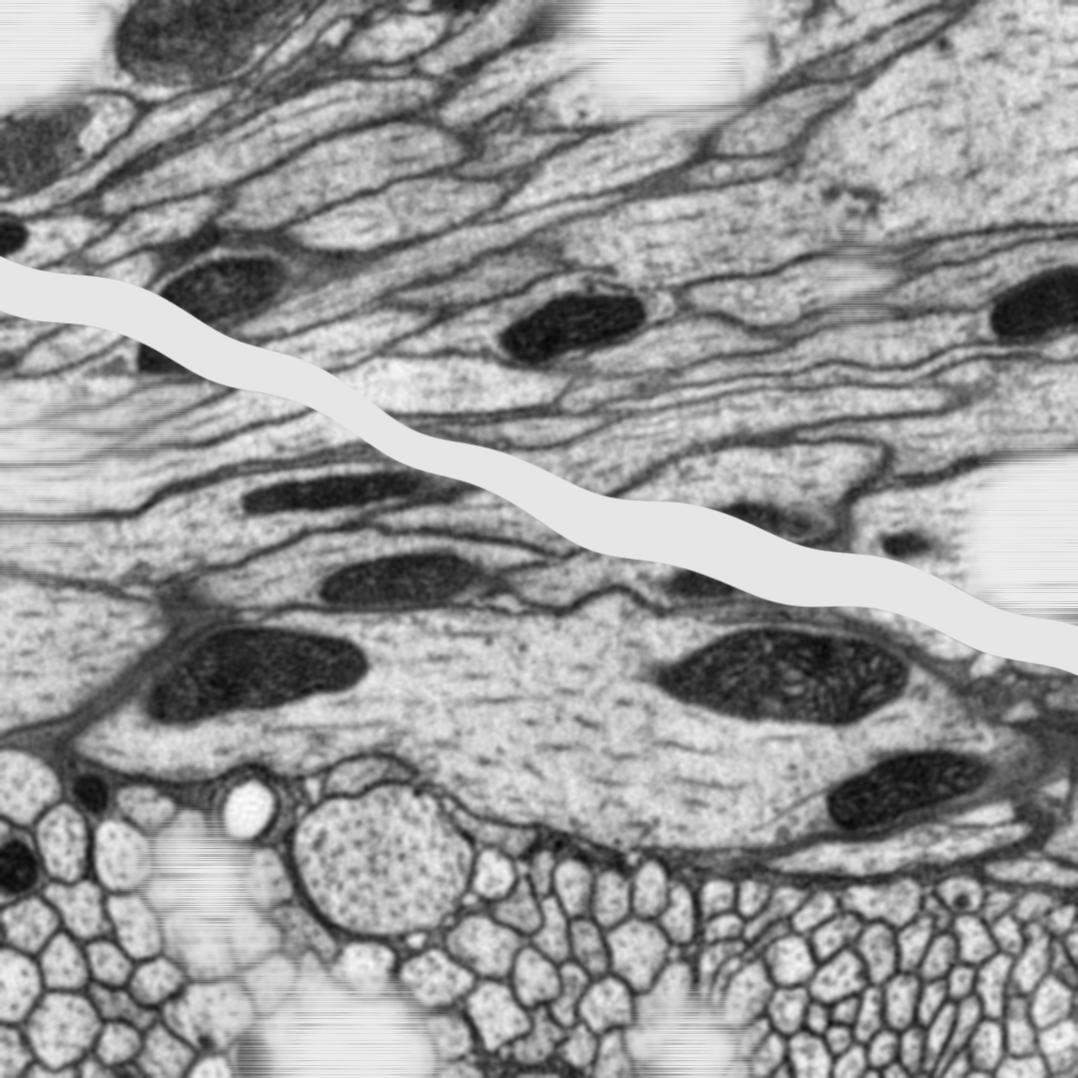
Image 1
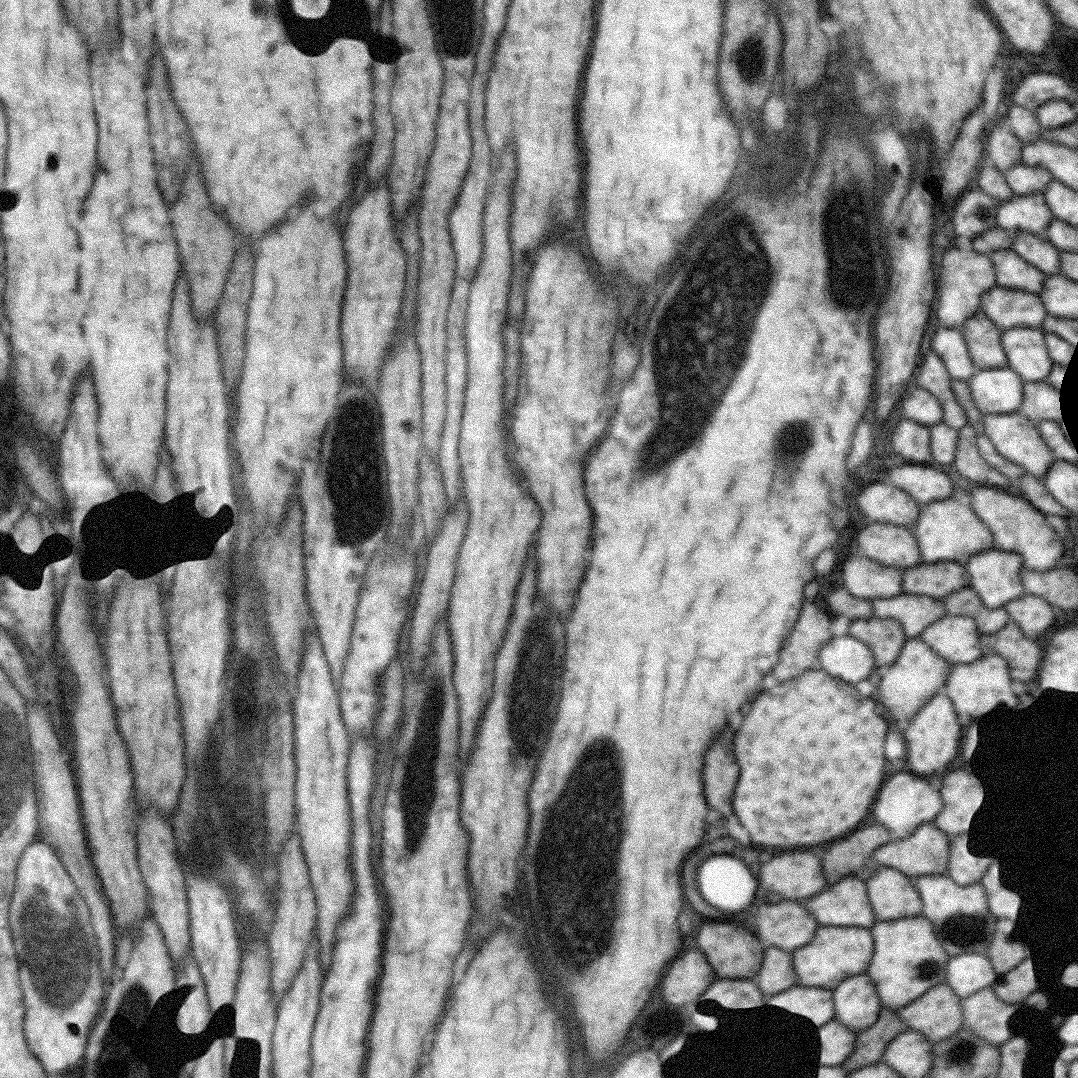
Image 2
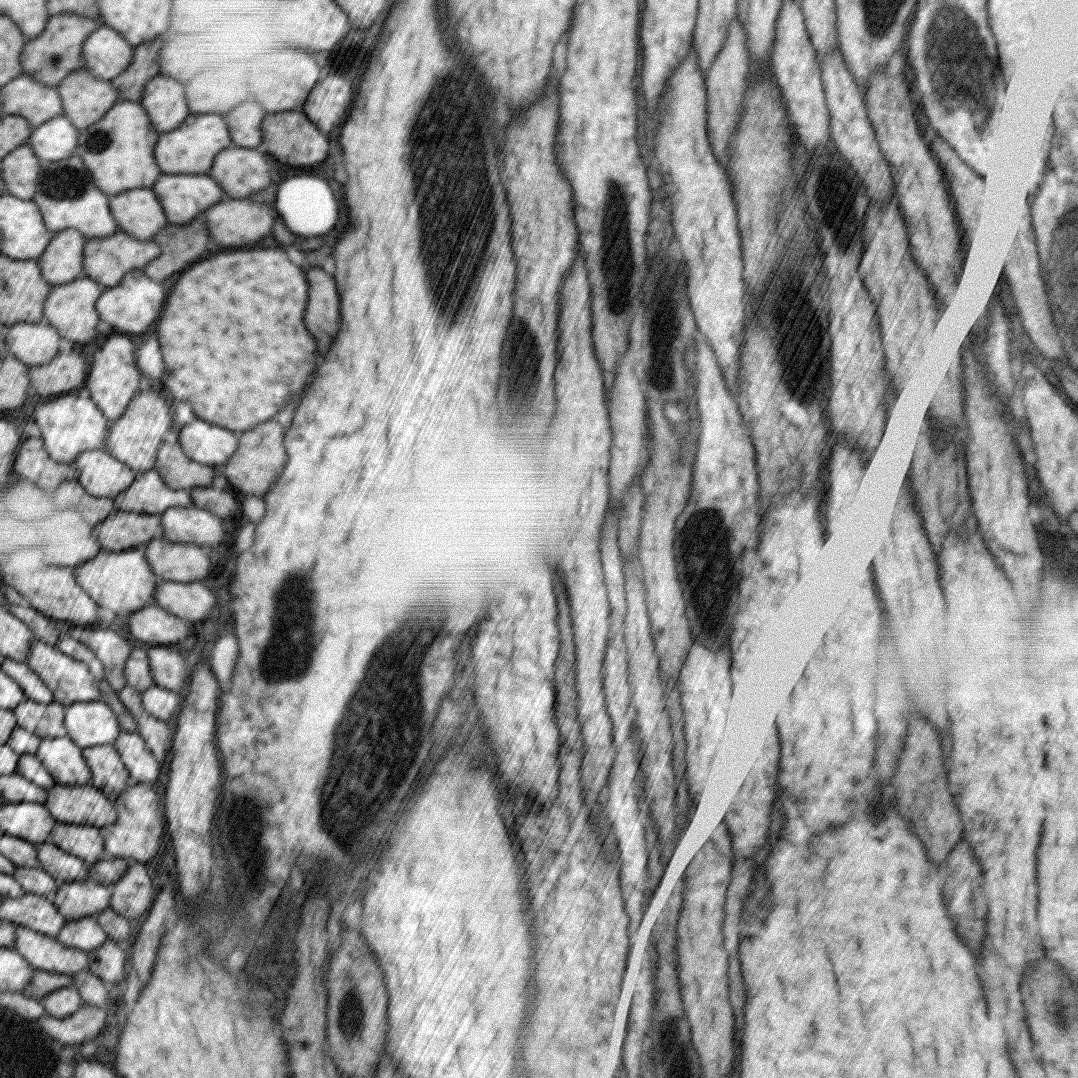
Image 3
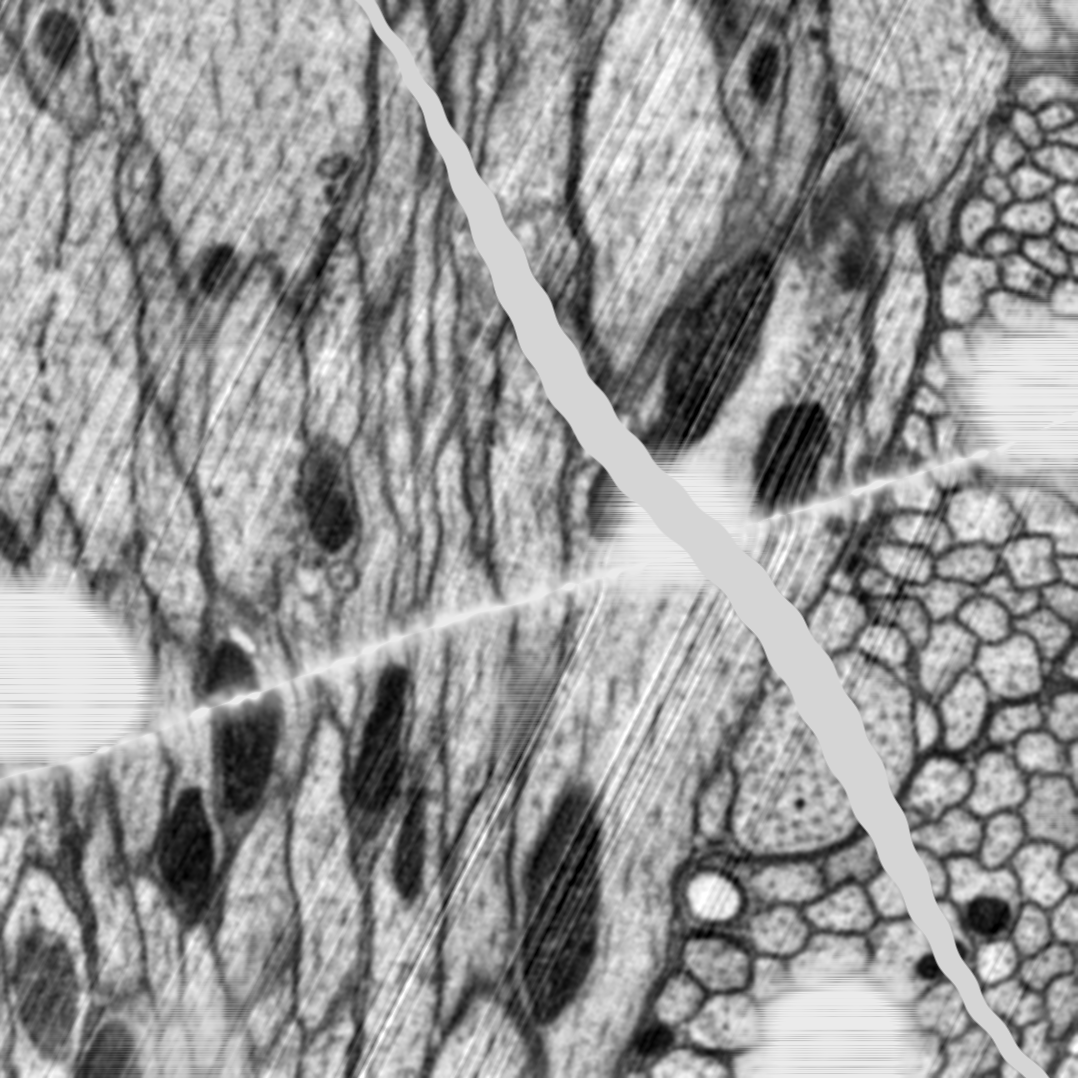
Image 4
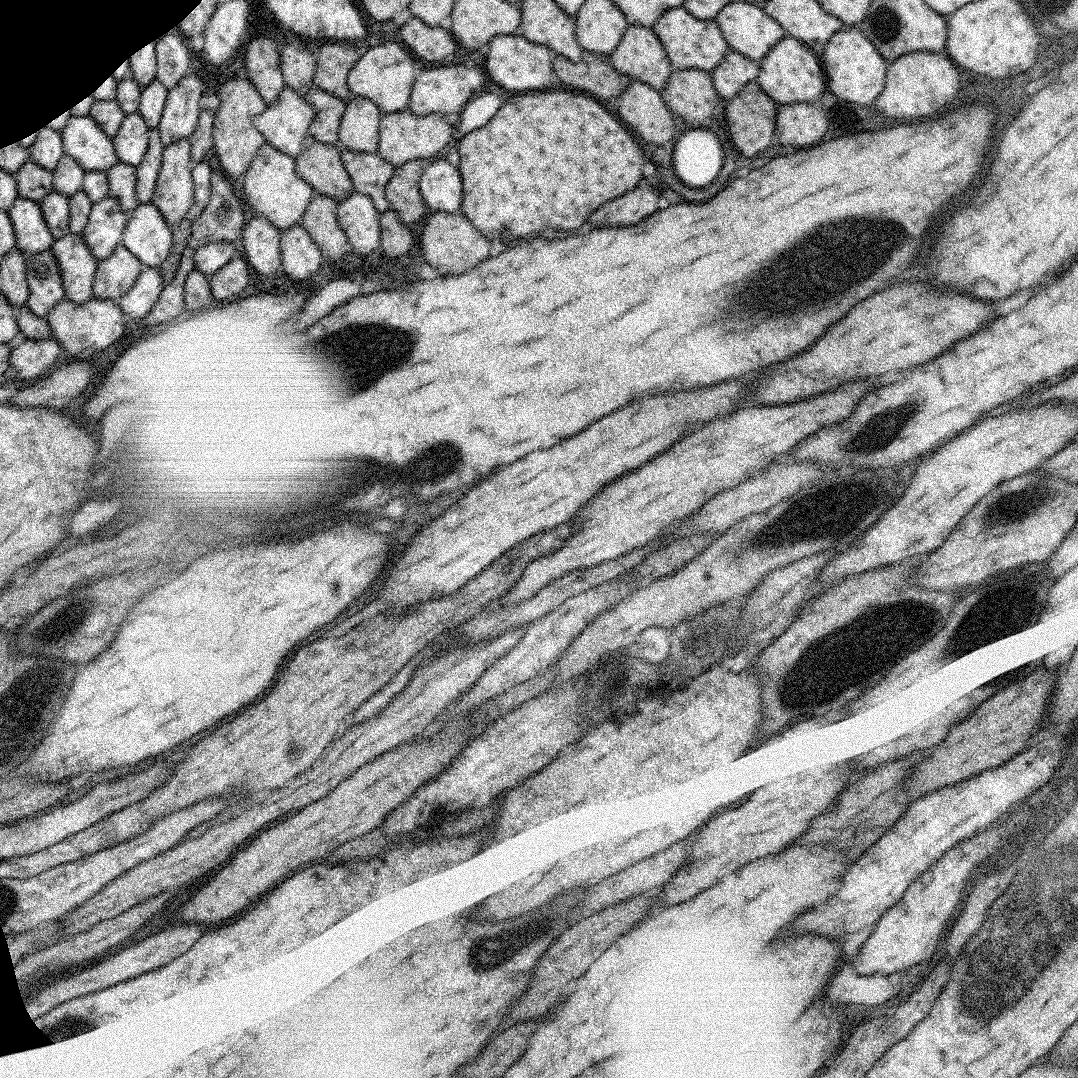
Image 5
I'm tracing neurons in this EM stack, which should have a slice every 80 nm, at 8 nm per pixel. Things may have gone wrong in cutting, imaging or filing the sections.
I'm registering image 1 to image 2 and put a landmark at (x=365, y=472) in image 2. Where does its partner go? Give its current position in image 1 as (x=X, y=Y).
(x=568, y=336)

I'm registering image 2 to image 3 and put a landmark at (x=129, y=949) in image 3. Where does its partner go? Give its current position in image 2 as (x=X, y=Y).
(x=980, y=165)

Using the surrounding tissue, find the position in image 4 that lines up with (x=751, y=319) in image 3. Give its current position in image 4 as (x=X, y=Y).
(x=294, y=731)

